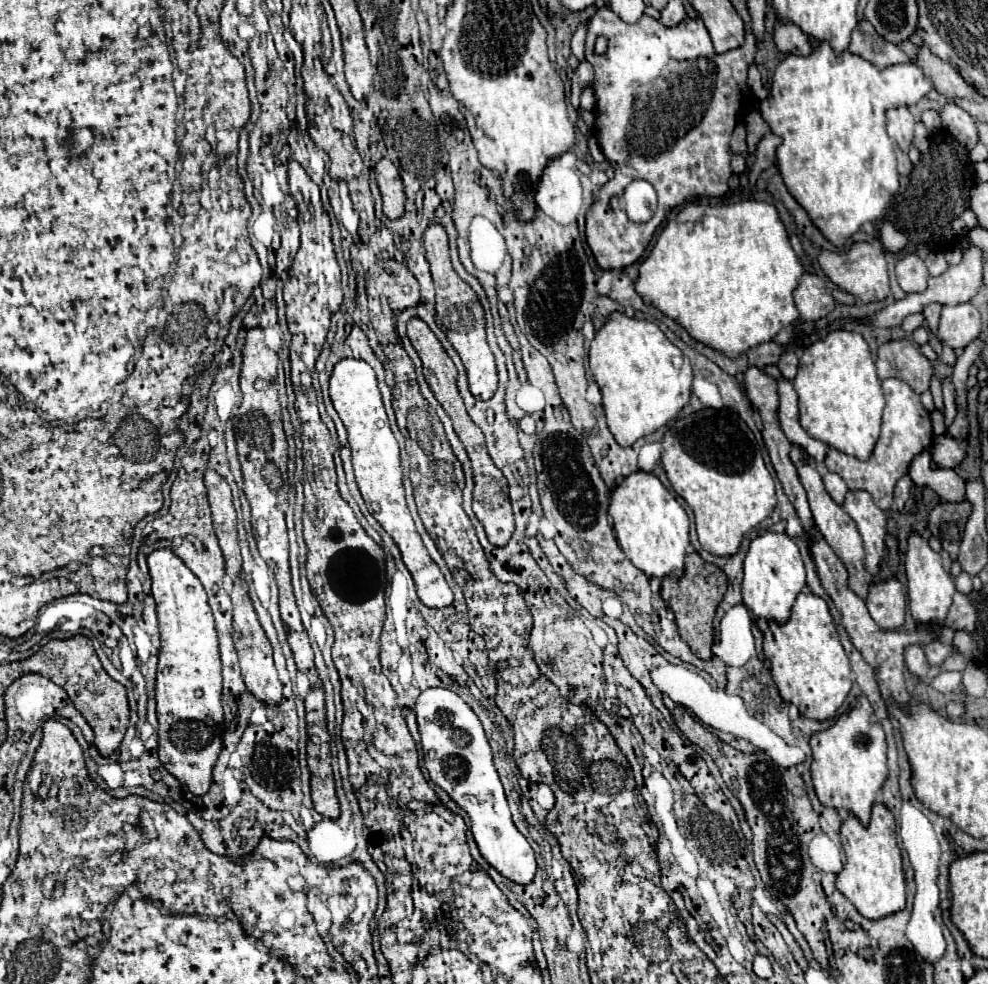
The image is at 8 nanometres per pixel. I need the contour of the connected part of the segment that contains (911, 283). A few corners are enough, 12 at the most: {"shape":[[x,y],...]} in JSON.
{"shape":[[917,254],[895,266],[905,292],[927,288],[927,266]]}

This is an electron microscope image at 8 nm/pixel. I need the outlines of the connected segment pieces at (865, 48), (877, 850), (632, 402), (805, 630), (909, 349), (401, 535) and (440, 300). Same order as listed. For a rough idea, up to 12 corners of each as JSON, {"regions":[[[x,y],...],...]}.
{"regions":[[[865,18],[849,52],[879,68],[911,60]],[[895,818],[841,824],[837,888],[869,920],[905,908]],[[611,312],[589,348],[621,446],[689,402],[655,322]],[[801,592],[763,652],[785,702],[829,720],[851,666],[823,598]],[[911,340],[877,352],[879,378],[899,378],[917,394],[929,390],[931,362]],[[355,358],[329,396],[369,512],[401,550],[419,600],[453,602],[403,490],[377,376]],[[443,226],[423,244],[437,324],[459,352],[477,400],[497,390],[485,310],[449,258]]]}

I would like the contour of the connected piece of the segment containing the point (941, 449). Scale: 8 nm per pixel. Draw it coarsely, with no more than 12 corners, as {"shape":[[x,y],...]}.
{"shape":[[939,436],[931,460],[955,468],[967,454],[967,440]]}

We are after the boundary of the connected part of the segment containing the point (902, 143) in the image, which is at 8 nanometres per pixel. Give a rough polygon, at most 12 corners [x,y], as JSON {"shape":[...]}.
{"shape":[[907,106],[887,112],[887,134],[903,152],[915,118]]}

